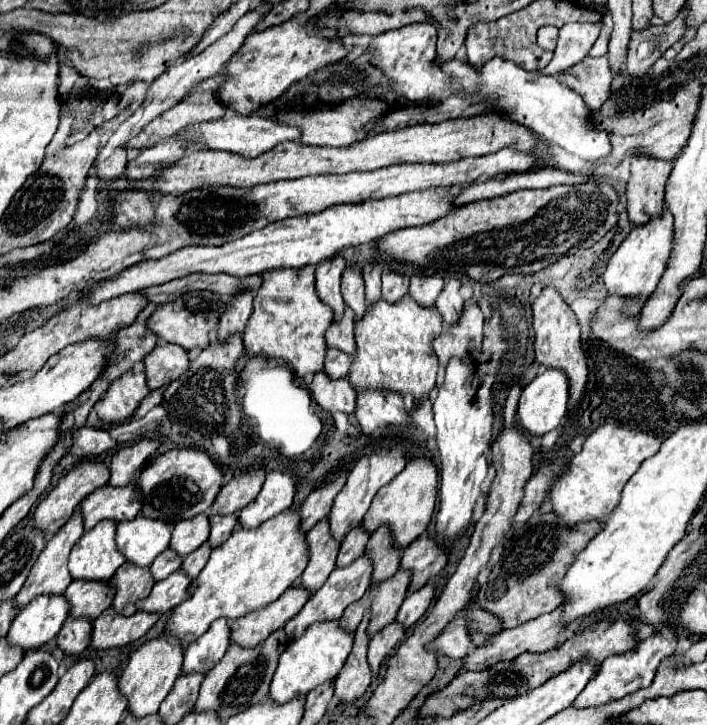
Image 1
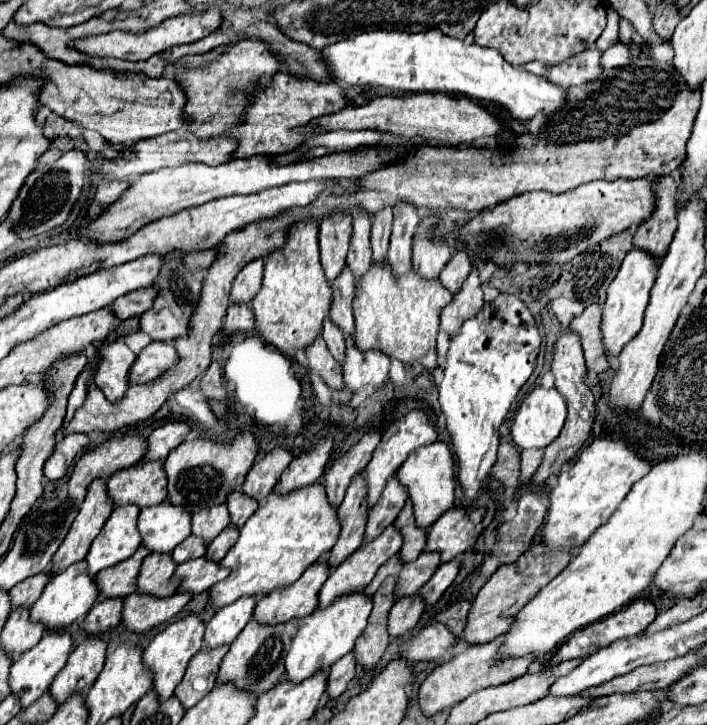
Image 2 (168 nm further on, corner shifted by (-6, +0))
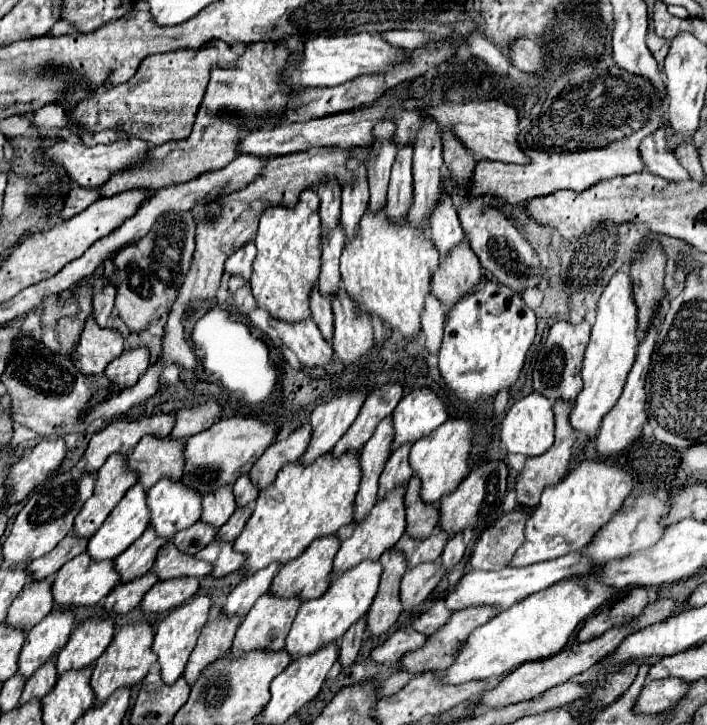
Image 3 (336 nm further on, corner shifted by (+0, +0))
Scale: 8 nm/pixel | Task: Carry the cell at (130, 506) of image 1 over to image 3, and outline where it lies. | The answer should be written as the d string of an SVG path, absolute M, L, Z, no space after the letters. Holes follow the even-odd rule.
M141 438L131 454L127 454L127 468L137 474L137 482L149 490L161 478L177 482L183 468L183 444L169 438Z

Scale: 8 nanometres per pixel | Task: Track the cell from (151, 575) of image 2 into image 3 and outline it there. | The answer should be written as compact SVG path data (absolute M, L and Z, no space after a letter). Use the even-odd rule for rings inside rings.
M167 542L157 552L155 564L151 568L151 574L157 574L159 580L171 580L171 578L203 578L211 572L211 564L197 560L195 556L181 554L173 542Z

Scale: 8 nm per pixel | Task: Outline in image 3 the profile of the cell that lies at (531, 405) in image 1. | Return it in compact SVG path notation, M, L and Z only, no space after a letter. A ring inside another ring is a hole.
M531 392L529 396L517 400L501 422L501 442L507 452L519 452L525 456L539 456L547 452L553 444L553 402L543 394Z

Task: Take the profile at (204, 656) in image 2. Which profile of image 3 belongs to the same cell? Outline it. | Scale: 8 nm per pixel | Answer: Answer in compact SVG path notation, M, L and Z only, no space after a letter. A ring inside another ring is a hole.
M219 616L217 620L209 622L203 628L203 632L197 640L197 646L191 652L191 658L183 672L183 678L189 682L189 686L193 686L197 682L197 678L203 674L203 670L209 664L213 664L217 658L223 658L227 654L239 622L241 622L241 618Z

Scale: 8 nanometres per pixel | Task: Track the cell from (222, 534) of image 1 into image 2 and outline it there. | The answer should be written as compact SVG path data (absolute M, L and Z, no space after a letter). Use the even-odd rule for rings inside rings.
M235 490L229 498L227 498L227 506L229 506L229 514L231 514L231 524L233 526L243 526L247 522L247 518L257 510L257 500L247 496L241 490Z

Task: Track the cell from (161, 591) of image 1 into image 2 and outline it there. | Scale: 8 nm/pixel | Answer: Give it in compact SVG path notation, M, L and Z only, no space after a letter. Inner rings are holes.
M201 556L201 558L187 560L187 562L179 564L175 574L179 578L183 578L183 582L179 586L179 592L189 590L191 594L201 594L203 590L221 582L229 574L229 570L221 568L219 562L213 562L207 556Z

